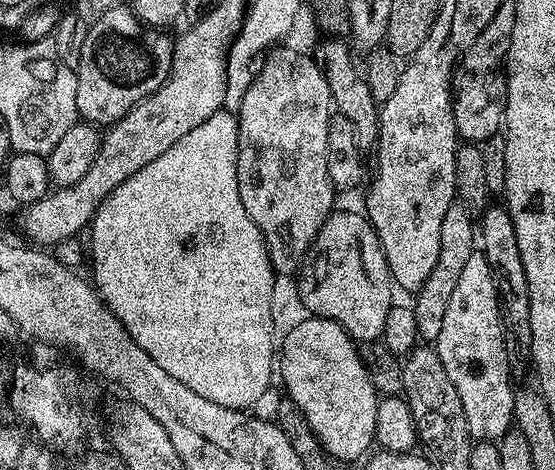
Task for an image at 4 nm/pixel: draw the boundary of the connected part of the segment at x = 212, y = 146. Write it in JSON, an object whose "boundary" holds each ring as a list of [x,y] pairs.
{"boundary":[[[223,109],[212,113],[208,121],[200,121],[196,129],[184,133],[172,149],[160,153],[156,161],[144,165],[137,173],[132,173],[128,181],[120,181],[108,197],[99,205],[98,212],[90,220],[88,236],[88,263],[94,266],[92,282],[99,295],[102,296],[106,306],[110,308],[118,320],[128,329],[130,336],[164,369],[164,373],[172,373],[176,381],[188,385],[200,397],[208,397],[208,401],[216,401],[216,405],[224,405],[228,409],[253,408],[254,402],[260,398],[260,393],[272,385],[270,370],[276,367],[276,339],[274,343],[274,284],[276,277],[270,274],[270,267],[266,261],[266,255],[262,247],[258,232],[254,224],[242,212],[242,205],[238,201],[238,193],[235,191],[234,169],[235,158],[238,156],[238,121],[229,110]]]}

